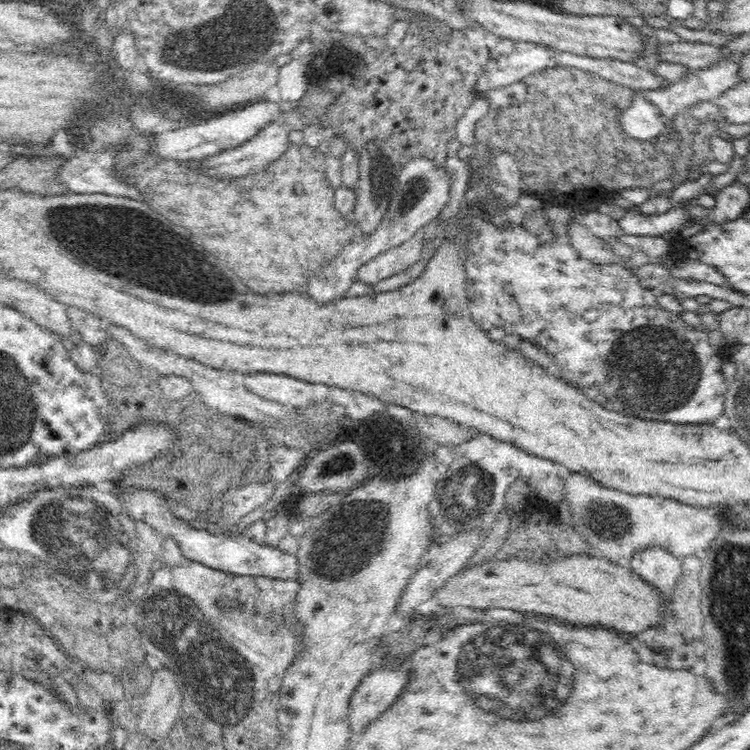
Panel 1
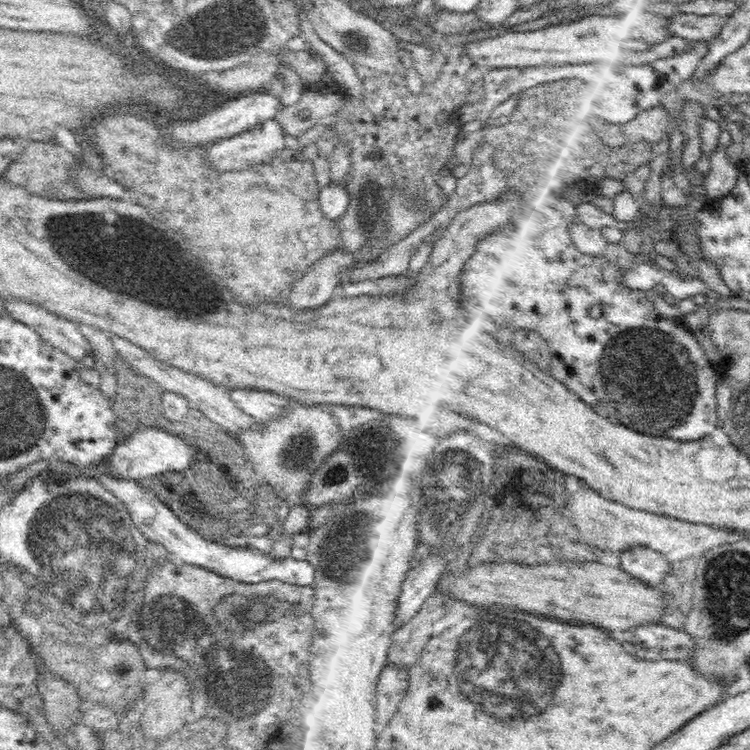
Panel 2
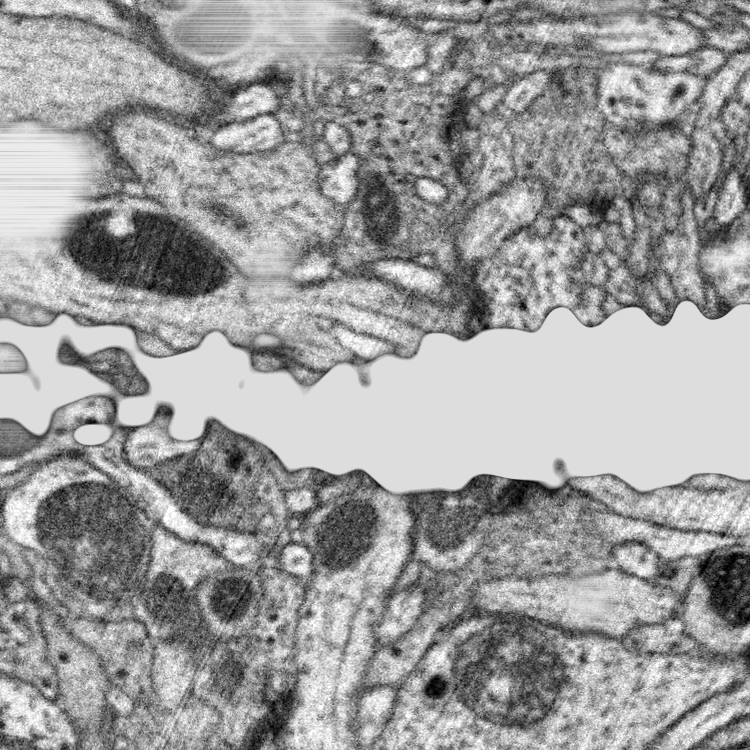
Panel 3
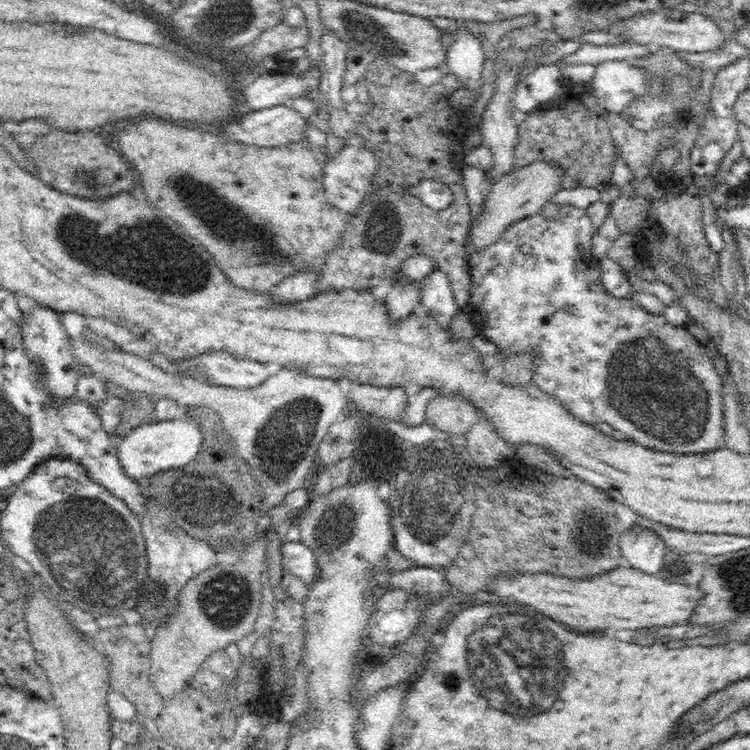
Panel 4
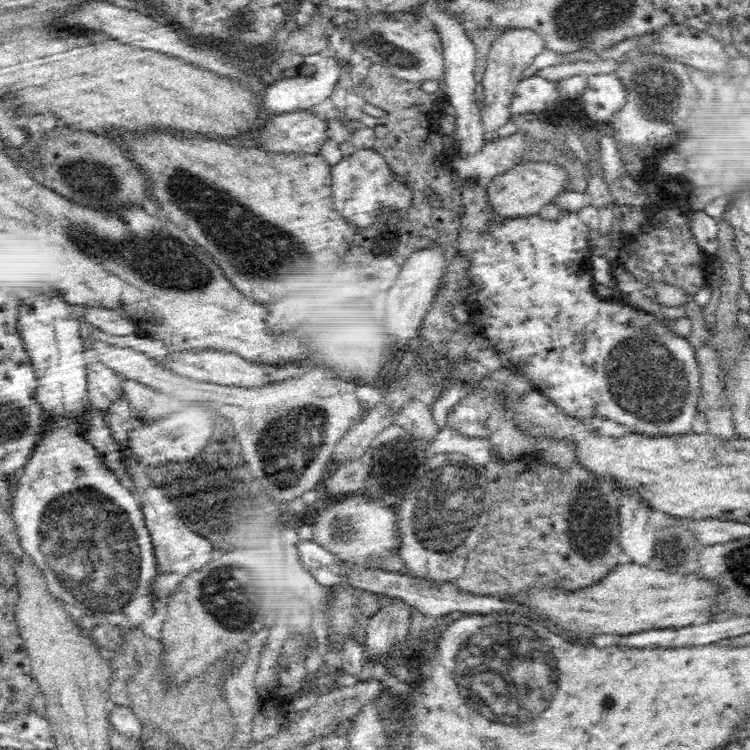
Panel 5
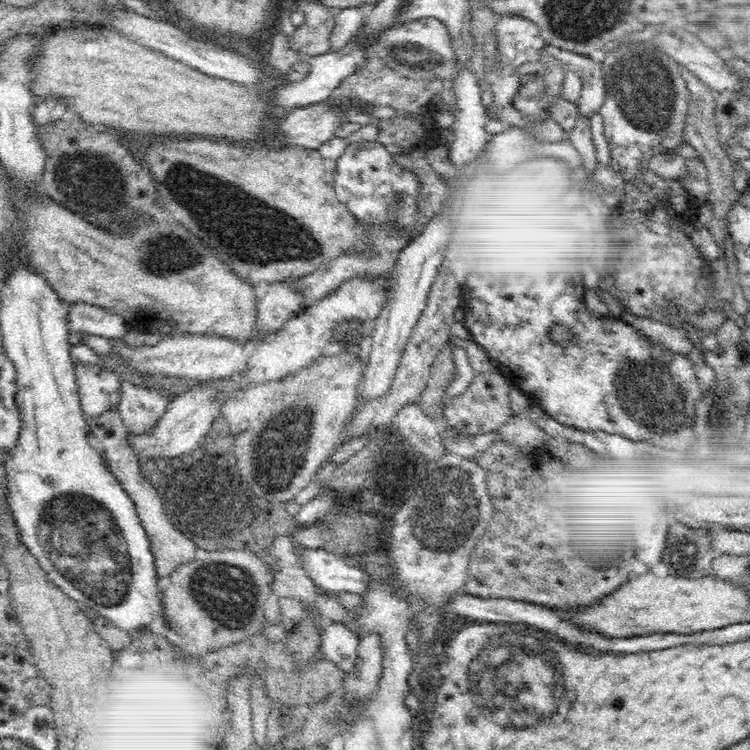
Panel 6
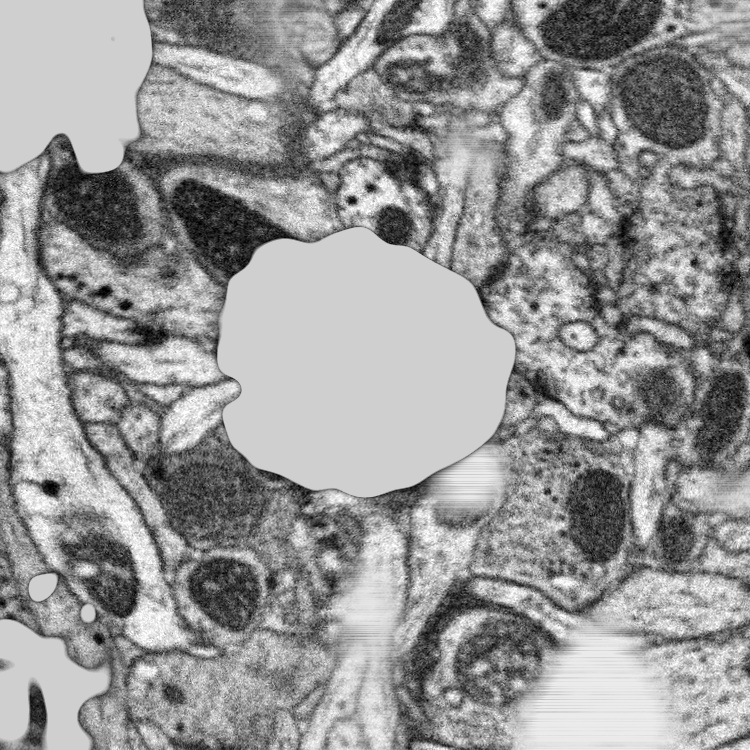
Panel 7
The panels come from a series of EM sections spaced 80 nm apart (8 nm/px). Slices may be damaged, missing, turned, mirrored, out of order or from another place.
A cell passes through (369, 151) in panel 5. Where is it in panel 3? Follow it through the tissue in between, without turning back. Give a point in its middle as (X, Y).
(339, 174)

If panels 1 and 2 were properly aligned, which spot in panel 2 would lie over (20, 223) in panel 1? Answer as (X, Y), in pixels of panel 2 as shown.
(24, 234)

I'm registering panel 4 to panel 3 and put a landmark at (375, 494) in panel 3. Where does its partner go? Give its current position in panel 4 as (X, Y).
(357, 485)

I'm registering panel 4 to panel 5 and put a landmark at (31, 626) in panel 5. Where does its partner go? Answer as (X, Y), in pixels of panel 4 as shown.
(36, 622)

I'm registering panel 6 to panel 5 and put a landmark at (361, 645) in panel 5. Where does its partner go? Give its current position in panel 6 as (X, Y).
(361, 651)

